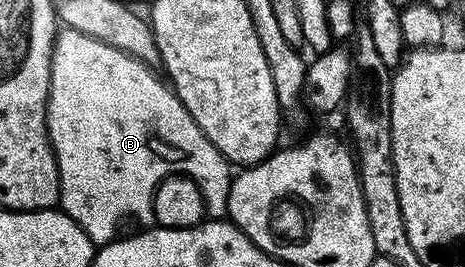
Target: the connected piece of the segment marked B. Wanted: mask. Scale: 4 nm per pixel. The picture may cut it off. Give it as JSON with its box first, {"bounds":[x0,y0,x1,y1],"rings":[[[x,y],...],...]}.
{"bounds":[44,29,231,245],"rings":[[[62,29],[57,32],[50,53],[50,87],[46,92],[44,108],[46,137],[50,140],[54,164],[58,167],[60,209],[72,217],[80,229],[84,229],[90,242],[95,245],[109,243],[115,238],[114,226],[118,219],[126,219],[129,215],[148,218],[150,206],[154,203],[154,186],[165,175],[179,173],[191,179],[198,186],[205,210],[211,216],[227,214],[231,164],[219,153],[216,145],[208,141],[200,125],[196,125],[173,90],[154,76],[154,69],[142,60],[133,59],[128,53],[79,31]]]}

